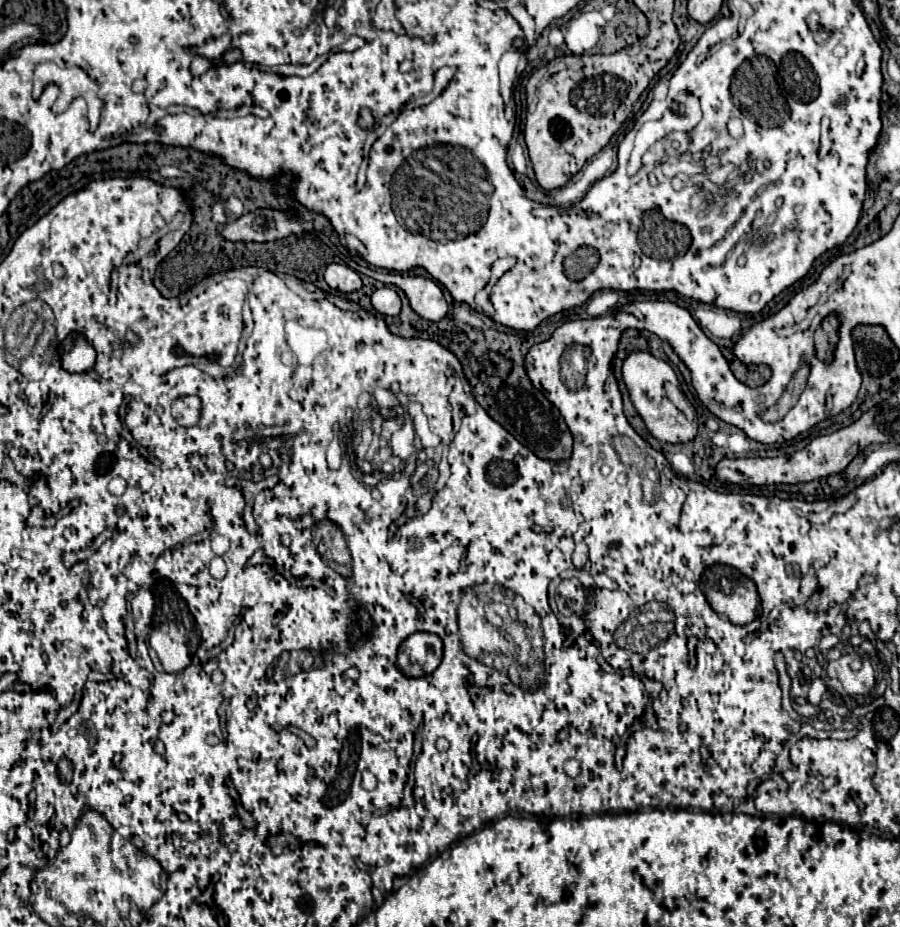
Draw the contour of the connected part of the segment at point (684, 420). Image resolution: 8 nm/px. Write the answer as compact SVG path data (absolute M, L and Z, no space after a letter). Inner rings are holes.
M630 352L622 362L622 380L628 388L636 412L640 414L654 438L670 444L686 443L695 438L698 431L697 418L694 417L695 409L683 394L680 382L668 362L654 358L650 352Z

